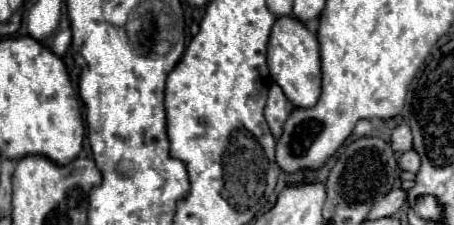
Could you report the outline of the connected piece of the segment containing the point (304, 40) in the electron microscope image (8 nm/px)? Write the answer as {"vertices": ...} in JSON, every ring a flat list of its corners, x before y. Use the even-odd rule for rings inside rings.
{"vertices":[[279,16,271,30,269,40,269,70,271,78,283,88,285,96,293,106,309,108,317,102,321,94,321,62,319,62,319,42,305,24,291,16]]}

